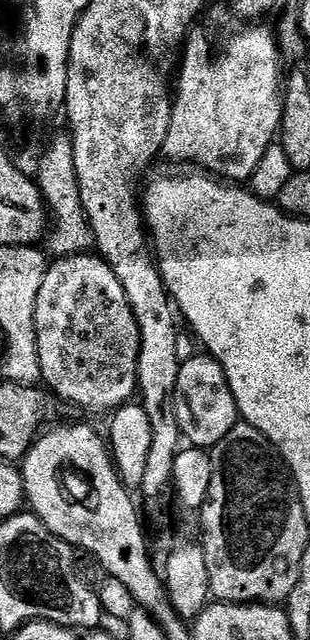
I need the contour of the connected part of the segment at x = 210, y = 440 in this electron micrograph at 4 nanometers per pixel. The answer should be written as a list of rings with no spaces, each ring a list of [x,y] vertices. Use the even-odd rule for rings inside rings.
[[[199,352],[193,358],[185,357],[180,363],[178,372],[178,388],[176,389],[176,419],[180,425],[181,435],[188,438],[193,447],[211,448],[217,446],[241,421],[240,409],[234,400],[234,392],[230,392],[230,384],[226,380],[226,372],[222,364],[207,352]]]

